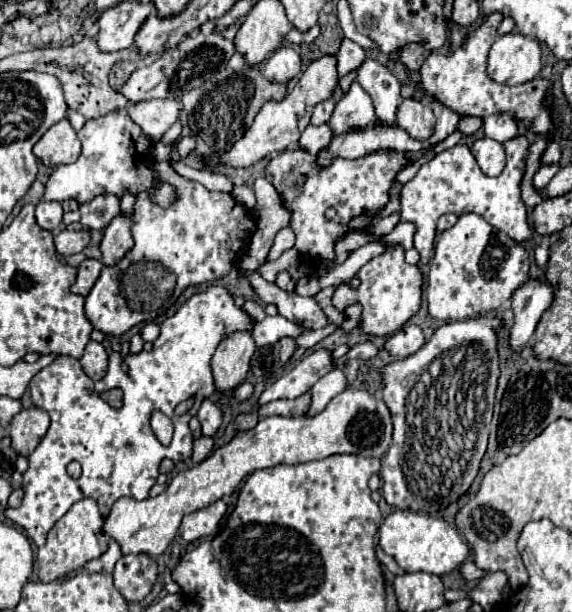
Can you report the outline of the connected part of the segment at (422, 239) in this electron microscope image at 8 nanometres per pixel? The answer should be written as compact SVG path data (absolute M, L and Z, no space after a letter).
M515 136L511 140L504 143L506 153L505 170L499 174L499 178L489 178L485 176L469 146L467 144L457 144L453 148L447 148L439 154L433 156L433 160L425 162L421 166L421 170L415 174L413 180L409 180L407 184L403 184L401 188L401 222L413 222L415 224L415 236L413 236L413 244L415 250L419 252L421 260L419 266L425 266L431 258L433 252L433 240L436 236L436 225L439 216L453 212L457 216L467 214L467 212L475 212L481 218L485 218L491 226L499 228L501 232L505 232L511 240L515 242L525 242L533 236L529 218L527 218L527 206L521 200L521 178L525 174L525 158L529 154L529 142L527 136Z

